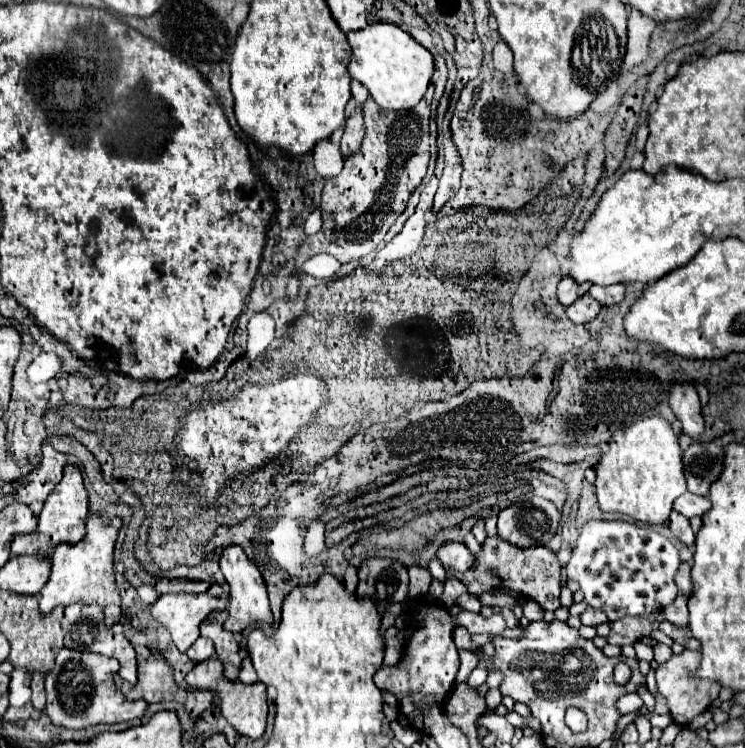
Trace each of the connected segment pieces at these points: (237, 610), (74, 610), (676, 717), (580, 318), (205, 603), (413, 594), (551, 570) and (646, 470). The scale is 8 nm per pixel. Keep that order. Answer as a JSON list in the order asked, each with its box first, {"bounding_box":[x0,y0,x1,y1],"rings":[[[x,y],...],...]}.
[{"bounding_box":[221,545,273,633],"rings":[[[231,545],[223,551],[221,559],[221,573],[225,575],[231,591],[229,591],[229,619],[225,621],[223,629],[231,631],[231,633],[243,633],[249,631],[251,627],[259,627],[259,629],[267,629],[273,625],[273,613],[269,607],[269,599],[267,599],[267,589],[265,589],[265,581],[259,573],[259,569],[249,561],[249,557],[245,555],[245,551],[237,545]]]},{"bounding_box":[61,603,137,685],"rings":[[[73,603],[71,607],[65,609],[65,617],[61,621],[63,633],[65,633],[65,647],[67,649],[81,649],[89,653],[101,653],[105,657],[115,657],[121,663],[121,669],[125,669],[125,675],[129,673],[131,685],[137,683],[137,659],[135,659],[135,649],[123,635],[115,635],[111,629],[105,627],[103,623],[103,609],[99,605],[87,605],[87,603]]]},{"bounding_box":[655,649,721,725],"rings":[[[685,649],[683,653],[673,655],[669,661],[661,663],[661,665],[657,667],[657,671],[655,671],[657,691],[659,691],[659,695],[665,697],[667,707],[669,707],[669,715],[673,717],[673,721],[675,721],[677,725],[687,725],[687,723],[691,723],[693,717],[697,717],[699,713],[703,713],[703,711],[711,705],[711,701],[717,697],[717,693],[719,693],[719,689],[721,689],[721,687],[719,687],[717,683],[713,683],[713,681],[701,681],[701,679],[691,677],[693,671],[697,669],[699,661],[701,661],[701,653],[699,653],[699,651],[689,651],[689,649]]]},{"bounding_box":[565,293,601,323],"rings":[[[589,293],[579,297],[577,303],[573,303],[571,307],[565,309],[567,311],[567,317],[573,321],[573,323],[589,323],[591,319],[597,317],[597,313],[601,311],[601,305],[599,301],[595,301]]]},{"bounding_box":[151,593,223,651],"rings":[[[207,593],[161,595],[151,605],[151,617],[163,625],[179,651],[187,651],[199,639],[199,623],[213,611],[223,609],[221,599]]]},{"bounding_box":[409,567,431,601],"rings":[[[409,567],[409,597],[415,601],[415,599],[421,599],[423,595],[427,595],[429,591],[429,583],[431,583],[431,573],[423,567]]]},{"bounding_box":[457,537,561,611],"rings":[[[499,537],[485,539],[483,551],[475,555],[475,567],[465,575],[457,575],[467,587],[471,595],[479,595],[489,589],[511,589],[517,595],[529,597],[537,601],[543,609],[555,611],[559,609],[559,573],[561,567],[557,563],[557,555],[551,553],[547,547],[533,547],[533,549],[519,549]]]},{"bounding_box":[595,417,687,525],"rings":[[[647,417],[615,431],[609,451],[601,457],[595,471],[599,507],[631,515],[635,521],[647,525],[667,523],[673,501],[687,491],[679,433],[663,417]]]}]

